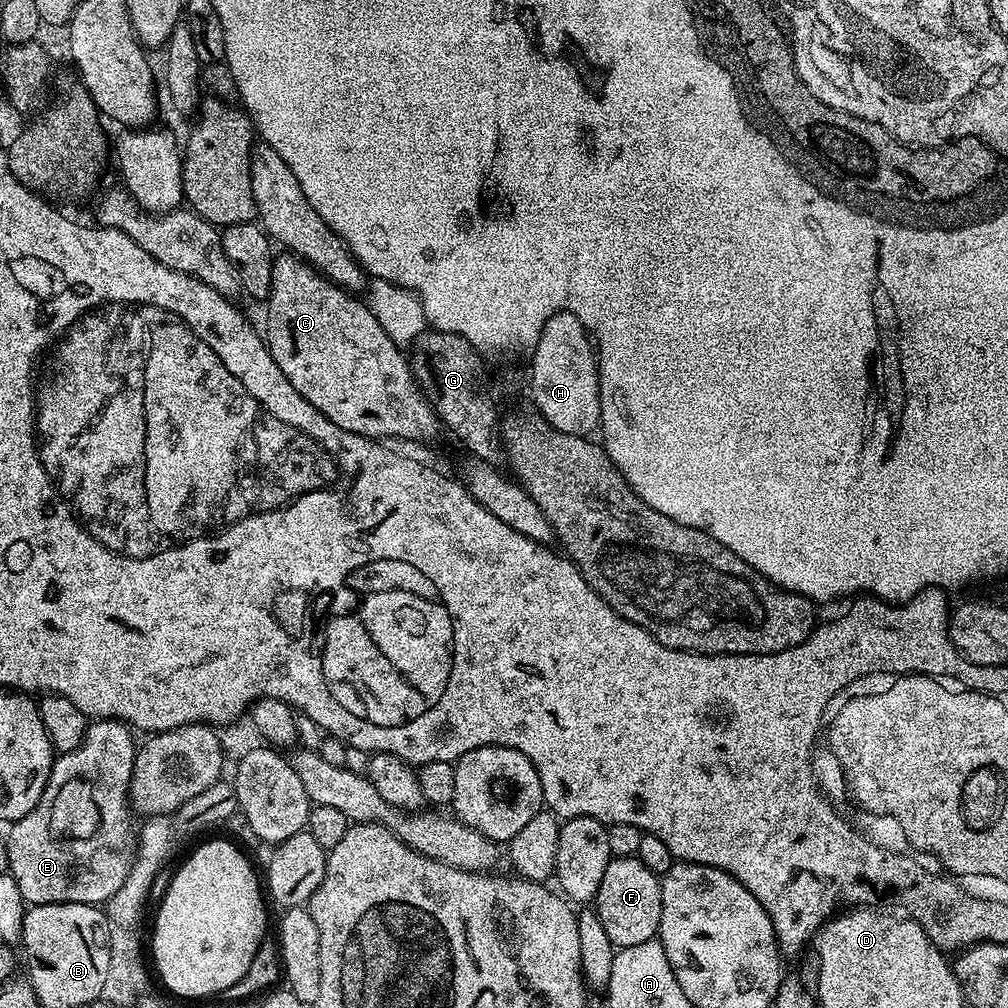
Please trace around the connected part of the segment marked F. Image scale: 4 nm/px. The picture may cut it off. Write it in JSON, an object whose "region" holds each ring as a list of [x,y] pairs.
{"region":[[[617,856],[606,866],[606,874],[602,874],[602,886],[598,886],[594,911],[598,918],[602,918],[602,926],[618,950],[657,939],[662,918],[660,882],[661,877],[646,870],[644,863],[634,856]]]}

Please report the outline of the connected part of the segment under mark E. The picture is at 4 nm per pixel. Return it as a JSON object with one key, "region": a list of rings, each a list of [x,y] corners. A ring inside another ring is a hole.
{"region":[[[93,719],[84,733],[84,741],[77,748],[69,752],[61,752],[53,759],[50,778],[46,782],[46,790],[42,790],[42,798],[38,798],[38,806],[30,810],[20,820],[11,821],[12,828],[6,833],[8,842],[8,867],[7,871],[18,882],[18,890],[22,890],[25,905],[33,904],[95,904],[107,905],[108,900],[122,890],[122,882],[126,882],[126,874],[130,874],[134,859],[134,849],[138,844],[138,824],[132,821],[134,809],[130,803],[130,789],[132,787],[132,771],[136,762],[138,751],[137,741],[132,741],[133,729],[123,720],[98,720]]]}

